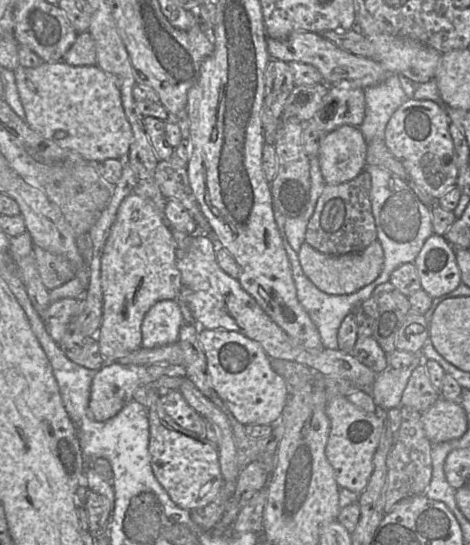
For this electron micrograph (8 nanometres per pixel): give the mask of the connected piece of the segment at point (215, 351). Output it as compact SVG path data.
M199 329L198 342L207 362L207 374L223 404L243 425L274 425L290 396L286 381L271 367L270 357L261 344L228 330Z

